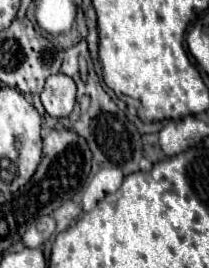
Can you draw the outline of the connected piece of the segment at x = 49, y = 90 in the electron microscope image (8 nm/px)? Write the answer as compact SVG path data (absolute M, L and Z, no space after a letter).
M56 74L46 80L46 86L40 94L46 112L52 118L68 118L76 102L76 84L70 76Z

